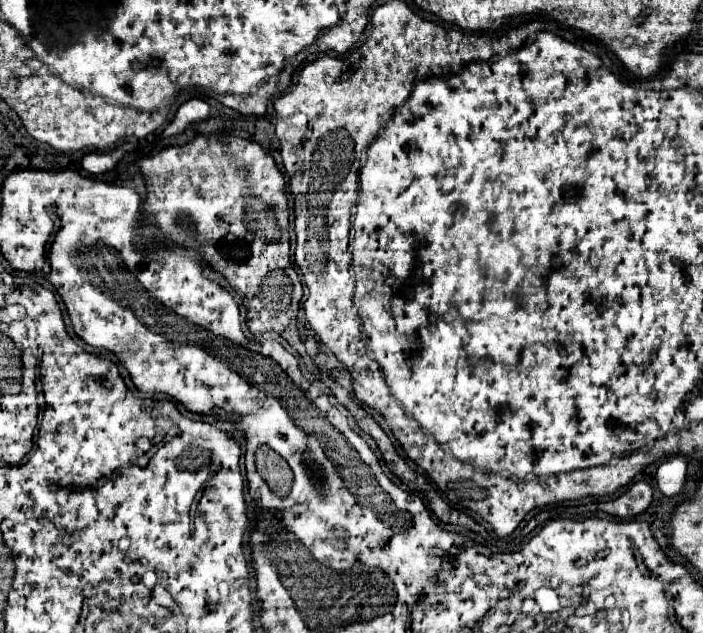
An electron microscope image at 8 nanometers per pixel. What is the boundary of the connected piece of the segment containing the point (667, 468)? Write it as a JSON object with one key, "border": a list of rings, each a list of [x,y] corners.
{"border":[[[682,455],[671,456],[657,468],[657,486],[665,496],[675,496],[683,490],[686,481],[687,461]]]}

